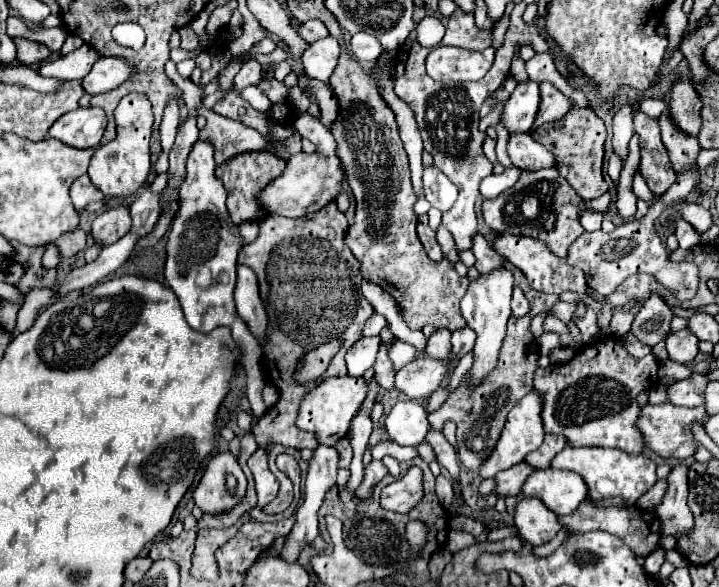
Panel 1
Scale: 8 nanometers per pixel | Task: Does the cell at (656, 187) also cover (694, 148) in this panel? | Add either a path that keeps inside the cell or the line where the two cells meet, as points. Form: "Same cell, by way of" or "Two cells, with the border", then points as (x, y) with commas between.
Two cells, with the border (658, 118), (663, 144), (665, 145), (667, 152), (669, 153), (671, 164), (673, 165), (673, 168), (675, 169), (675, 172), (677, 174)

